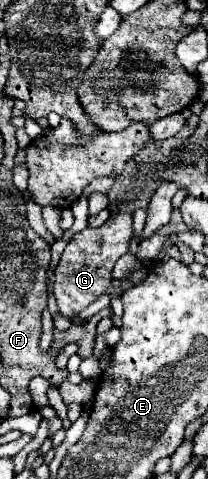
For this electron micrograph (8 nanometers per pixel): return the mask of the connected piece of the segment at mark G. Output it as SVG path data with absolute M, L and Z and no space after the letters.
M116 213L102 227L98 229L86 227L84 231L76 233L70 239L56 267L56 283L54 283L58 311L64 317L76 319L78 313L82 313L90 303L94 303L106 291L106 287L110 285L112 267L122 255L128 253L132 239L134 239L132 213Z

